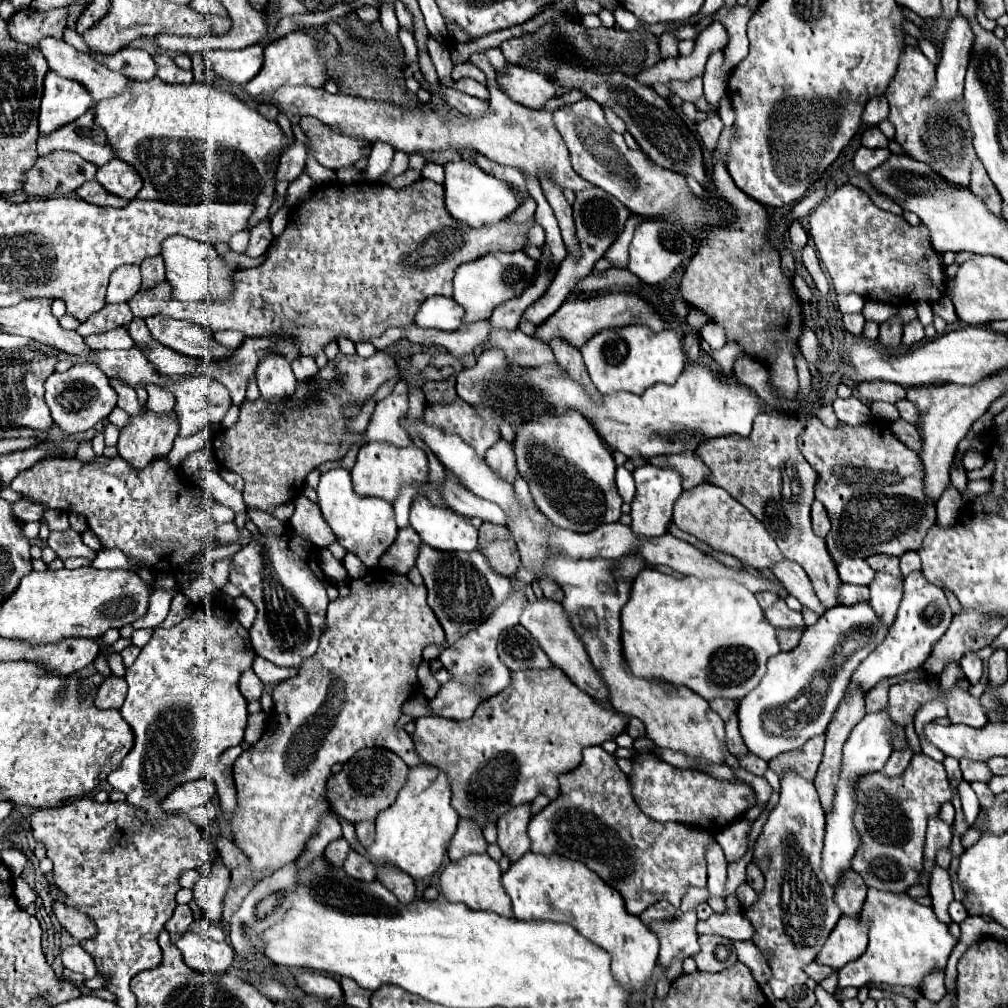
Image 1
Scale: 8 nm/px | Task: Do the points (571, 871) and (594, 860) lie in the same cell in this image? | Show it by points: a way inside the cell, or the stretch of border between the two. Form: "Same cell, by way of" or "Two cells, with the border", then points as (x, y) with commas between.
Two cells, with the border (536, 854), (545, 856), (559, 855), (564, 857), (564, 859), (583, 863), (590, 871), (597, 874), (605, 884), (608, 884), (614, 891), (618, 892)

